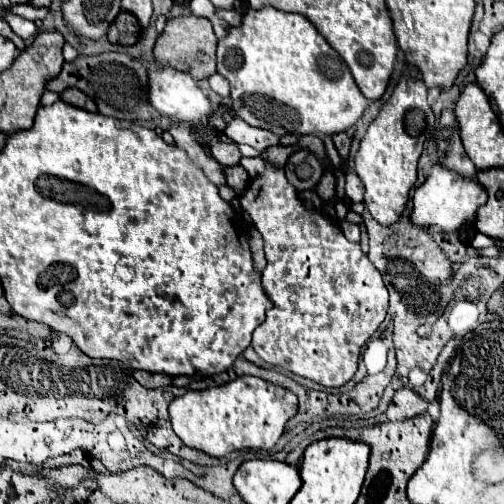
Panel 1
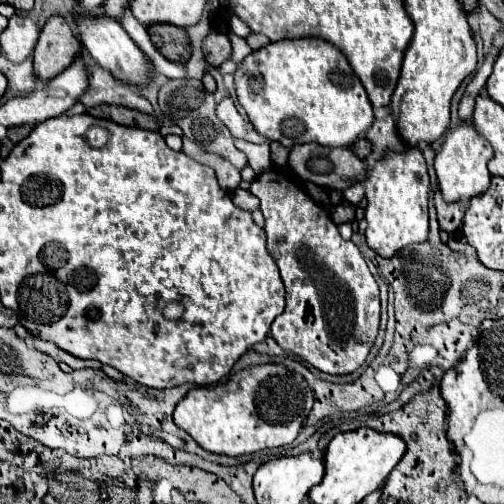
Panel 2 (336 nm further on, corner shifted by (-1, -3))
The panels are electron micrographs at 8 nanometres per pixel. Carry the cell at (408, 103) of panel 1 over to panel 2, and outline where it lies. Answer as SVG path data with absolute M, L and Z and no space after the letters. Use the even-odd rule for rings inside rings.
M408 149L406 153L386 153L382 161L374 165L364 181L368 207L366 207L366 243L380 257L392 259L400 249L410 243L422 243L428 239L428 193L430 179L426 161L420 149Z

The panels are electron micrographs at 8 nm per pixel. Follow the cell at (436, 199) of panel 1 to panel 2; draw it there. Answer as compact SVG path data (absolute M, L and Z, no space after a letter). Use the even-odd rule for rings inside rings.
M460 121L452 131L444 135L444 143L436 153L436 173L438 185L446 201L460 201L470 199L478 193L484 193L490 185L490 173L486 163L492 159L490 143L476 131L472 121Z

